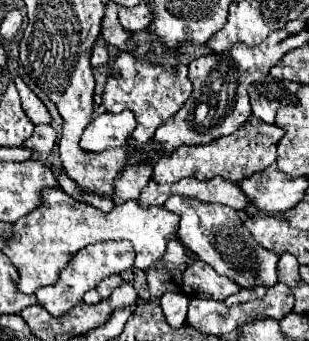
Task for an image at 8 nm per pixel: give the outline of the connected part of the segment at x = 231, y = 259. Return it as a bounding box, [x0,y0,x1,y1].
[164,196,278,288]

